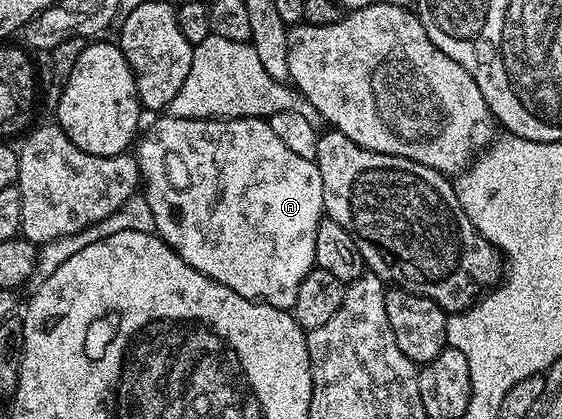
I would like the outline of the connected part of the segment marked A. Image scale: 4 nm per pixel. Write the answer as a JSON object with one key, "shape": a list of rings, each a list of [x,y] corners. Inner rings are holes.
{"shape":[[[162,115],[140,137],[136,145],[135,159],[141,171],[141,184],[143,195],[151,211],[155,216],[156,235],[164,240],[187,266],[199,270],[207,278],[235,290],[248,300],[259,300],[262,304],[270,304],[276,308],[292,310],[295,306],[295,298],[299,294],[299,284],[303,278],[315,267],[315,234],[319,230],[325,210],[323,202],[323,178],[319,178],[319,170],[316,163],[307,158],[299,158],[294,154],[271,130],[268,119],[259,116],[234,116],[232,118],[214,118],[212,120],[192,120],[191,118],[179,118],[178,116]]]}

